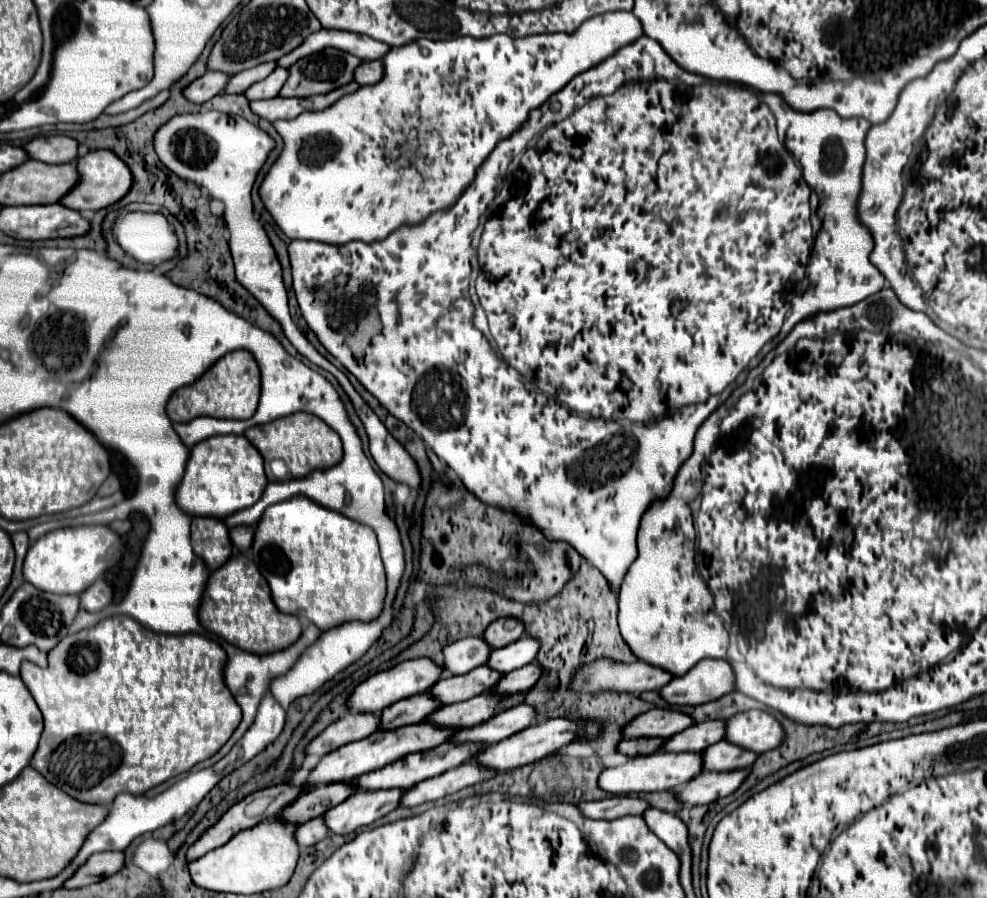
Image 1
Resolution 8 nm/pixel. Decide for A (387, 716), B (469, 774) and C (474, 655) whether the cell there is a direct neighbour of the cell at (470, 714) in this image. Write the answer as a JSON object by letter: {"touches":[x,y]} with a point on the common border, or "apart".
{"A":{"touches":[429,713]},"B":"apart","C":"apart"}

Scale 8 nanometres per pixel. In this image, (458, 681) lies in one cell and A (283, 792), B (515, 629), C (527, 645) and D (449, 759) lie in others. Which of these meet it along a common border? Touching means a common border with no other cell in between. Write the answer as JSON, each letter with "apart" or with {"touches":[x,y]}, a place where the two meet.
{"A":"apart","B":"apart","C":{"touches":[494,669]},"D":"apart"}

